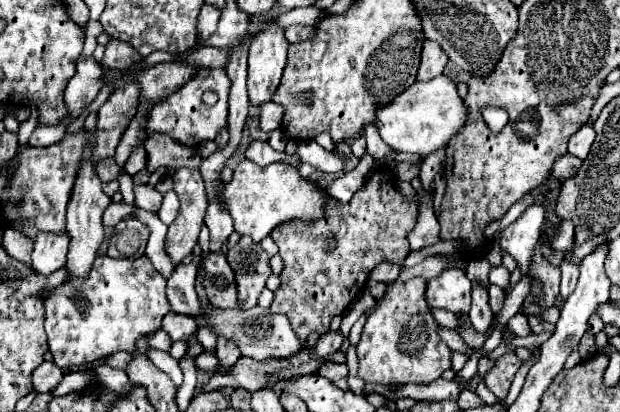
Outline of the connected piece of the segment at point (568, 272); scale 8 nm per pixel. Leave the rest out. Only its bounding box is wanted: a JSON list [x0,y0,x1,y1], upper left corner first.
[560,261,578,299]

